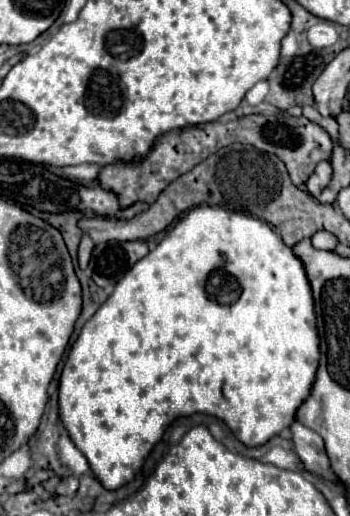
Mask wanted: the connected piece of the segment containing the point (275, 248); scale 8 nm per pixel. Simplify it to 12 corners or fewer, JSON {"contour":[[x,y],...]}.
{"contour":[[187,211],[61,371],[105,489],[177,417],[245,447],[320,355],[301,261],[257,217]]}

